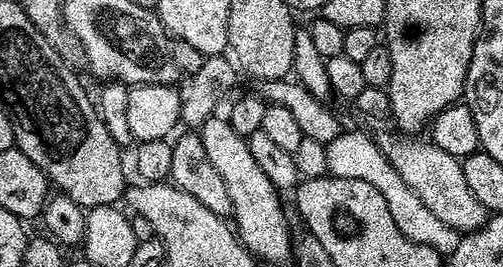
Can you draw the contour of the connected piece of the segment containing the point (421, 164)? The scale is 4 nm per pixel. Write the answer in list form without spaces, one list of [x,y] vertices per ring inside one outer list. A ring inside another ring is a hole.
[[[397,130],[375,131],[373,137],[380,146],[384,158],[392,162],[400,178],[408,182],[408,186],[418,195],[420,202],[424,202],[424,206],[428,206],[428,210],[432,210],[432,214],[436,214],[440,222],[452,226],[460,234],[475,232],[486,224],[486,208],[478,201],[476,194],[472,194],[472,189],[464,178],[462,160],[459,157],[448,154],[448,150],[440,150],[440,146],[436,146],[429,139],[418,140],[422,138],[415,138]]]

